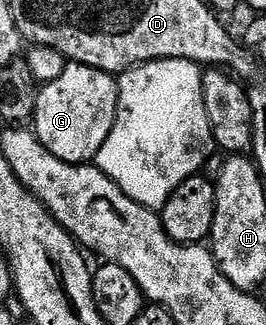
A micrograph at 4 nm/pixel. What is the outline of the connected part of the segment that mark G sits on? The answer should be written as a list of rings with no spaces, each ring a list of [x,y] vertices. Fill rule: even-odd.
[[[69,64],[58,79],[38,89],[31,129],[47,152],[79,166],[96,159],[115,124],[116,115],[117,78],[90,66]]]

